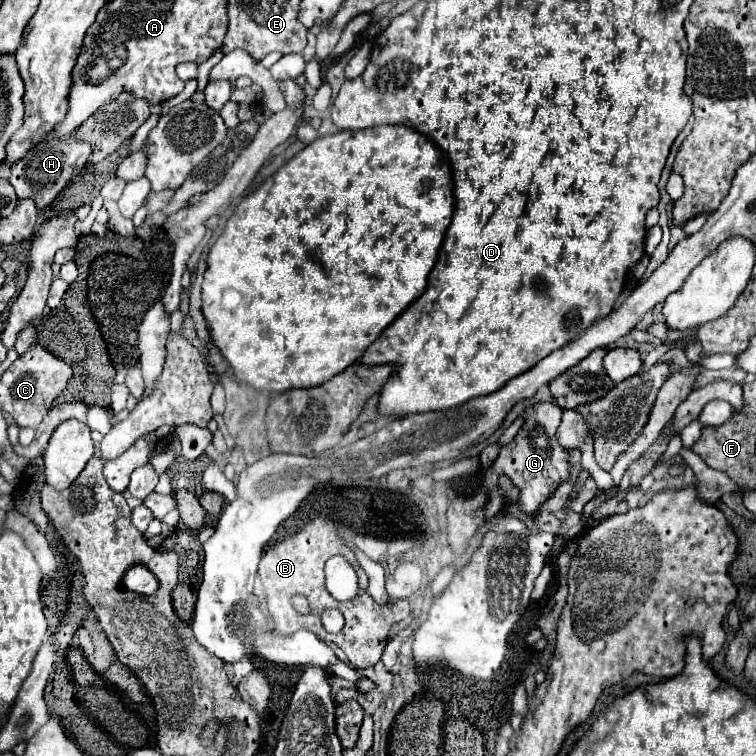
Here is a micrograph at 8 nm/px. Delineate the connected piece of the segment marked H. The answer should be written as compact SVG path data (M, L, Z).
M66 137L60 141L38 143L38 147L34 147L24 159L14 163L10 183L16 189L18 197L28 197L36 203L38 209L46 209L54 203L58 193L62 193L62 189L68 185L74 169L78 169L80 163L86 163L90 151L92 147L88 143L76 141L72 137Z

